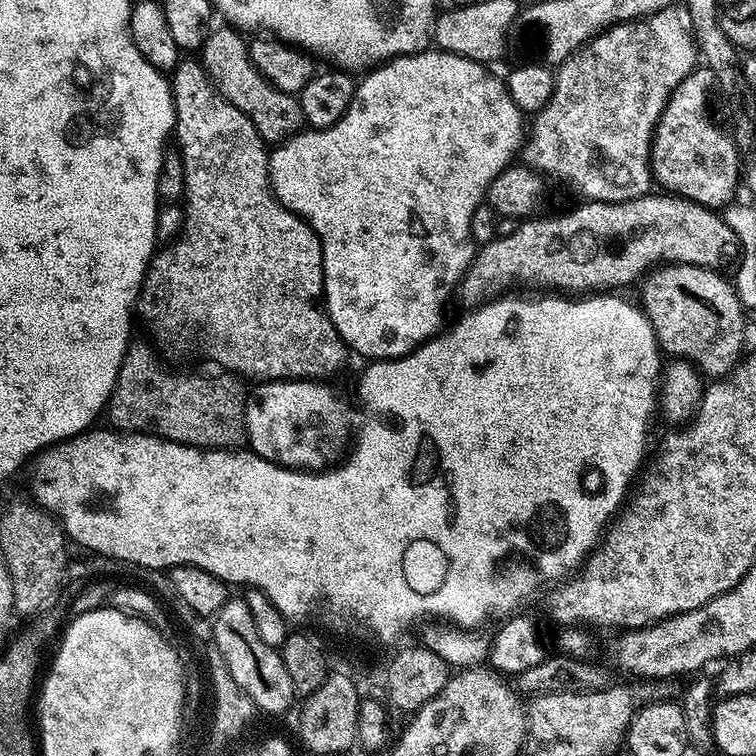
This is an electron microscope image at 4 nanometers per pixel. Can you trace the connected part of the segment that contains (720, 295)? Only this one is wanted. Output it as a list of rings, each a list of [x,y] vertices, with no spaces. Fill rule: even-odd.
[[[669,263],[647,275],[640,298],[661,351],[686,361],[712,380],[731,375],[743,359],[748,323],[737,287],[720,274],[717,269]]]

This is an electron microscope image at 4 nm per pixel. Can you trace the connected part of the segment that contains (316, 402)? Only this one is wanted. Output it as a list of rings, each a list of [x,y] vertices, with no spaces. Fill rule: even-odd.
[[[273,380],[257,383],[256,389],[253,392],[251,389],[247,397],[244,410],[244,421],[248,427],[247,443],[251,451],[281,468],[327,469],[330,462],[335,461],[346,448],[340,404],[328,386],[327,383],[315,380]]]

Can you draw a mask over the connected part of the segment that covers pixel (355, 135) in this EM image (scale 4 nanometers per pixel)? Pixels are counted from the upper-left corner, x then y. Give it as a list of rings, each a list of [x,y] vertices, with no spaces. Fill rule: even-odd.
[[[425,50],[415,52],[412,56],[393,56],[391,60],[381,63],[368,77],[362,79],[356,85],[356,93],[350,102],[350,106],[346,110],[346,114],[340,119],[337,124],[329,128],[308,128],[301,130],[294,136],[288,137],[287,140],[277,143],[271,149],[268,157],[268,177],[272,183],[272,195],[276,197],[278,203],[283,208],[289,208],[295,216],[299,216],[301,220],[307,220],[311,224],[316,237],[320,240],[322,246],[322,266],[324,267],[324,307],[328,313],[328,317],[334,322],[334,326],[338,330],[340,339],[353,353],[356,352],[360,356],[369,356],[369,361],[375,362],[378,360],[397,360],[399,356],[409,356],[409,354],[426,340],[431,340],[433,336],[441,331],[444,320],[444,303],[450,300],[450,297],[455,293],[456,284],[462,278],[462,274],[468,269],[468,263],[472,261],[474,255],[474,245],[471,241],[470,234],[470,217],[473,216],[474,210],[479,204],[485,203],[488,187],[490,182],[494,182],[494,178],[498,178],[498,174],[502,174],[502,170],[509,167],[517,159],[518,151],[521,149],[525,134],[526,134],[526,116],[521,112],[518,106],[514,106],[514,98],[510,98],[508,93],[507,83],[503,79],[500,80],[494,73],[488,69],[481,61],[471,60],[465,56],[459,56],[453,52],[441,52],[439,50]]]

